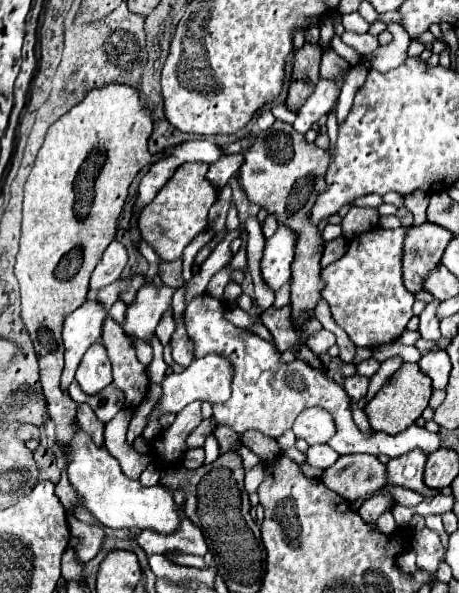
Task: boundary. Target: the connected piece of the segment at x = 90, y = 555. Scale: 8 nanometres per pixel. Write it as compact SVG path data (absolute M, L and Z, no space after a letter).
M69 516L67 518L69 522L69 532L71 536L75 536L79 540L79 546L75 550L77 554L77 562L81 564L87 564L89 560L93 560L97 556L97 552L101 550L101 544L105 540L105 530L101 524L93 522L93 524L87 524L87 522L81 522L77 520L75 516Z

